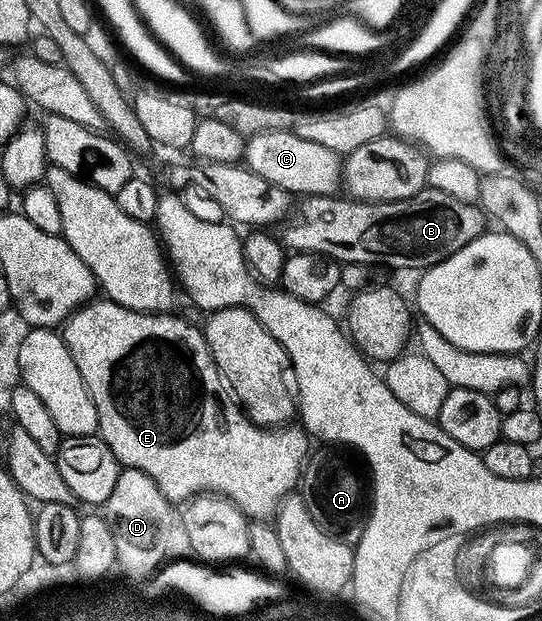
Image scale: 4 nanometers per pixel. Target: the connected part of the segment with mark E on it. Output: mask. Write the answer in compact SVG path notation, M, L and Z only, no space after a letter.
M100 297L93 302L84 304L69 319L64 320L62 341L68 347L67 358L72 359L77 373L80 374L81 380L79 379L79 382L82 384L83 390L87 391L88 396L92 399L92 404L96 410L95 421L99 438L103 439L104 444L110 449L110 453L114 453L114 457L119 461L121 468L133 467L146 473L156 482L158 489L162 489L165 497L172 500L173 504L180 505L185 501L191 501L197 497L198 493L215 493L232 502L249 520L268 521L279 511L283 499L287 499L289 495L293 494L295 487L292 486L299 479L301 482L302 468L305 466L304 458L308 455L308 443L310 444L309 436L303 426L284 425L279 429L273 429L259 427L257 423L252 423L245 415L244 408L230 394L211 353L204 346L204 332L197 324L195 327L194 324L179 319L176 313L135 311L113 303L107 297Z

